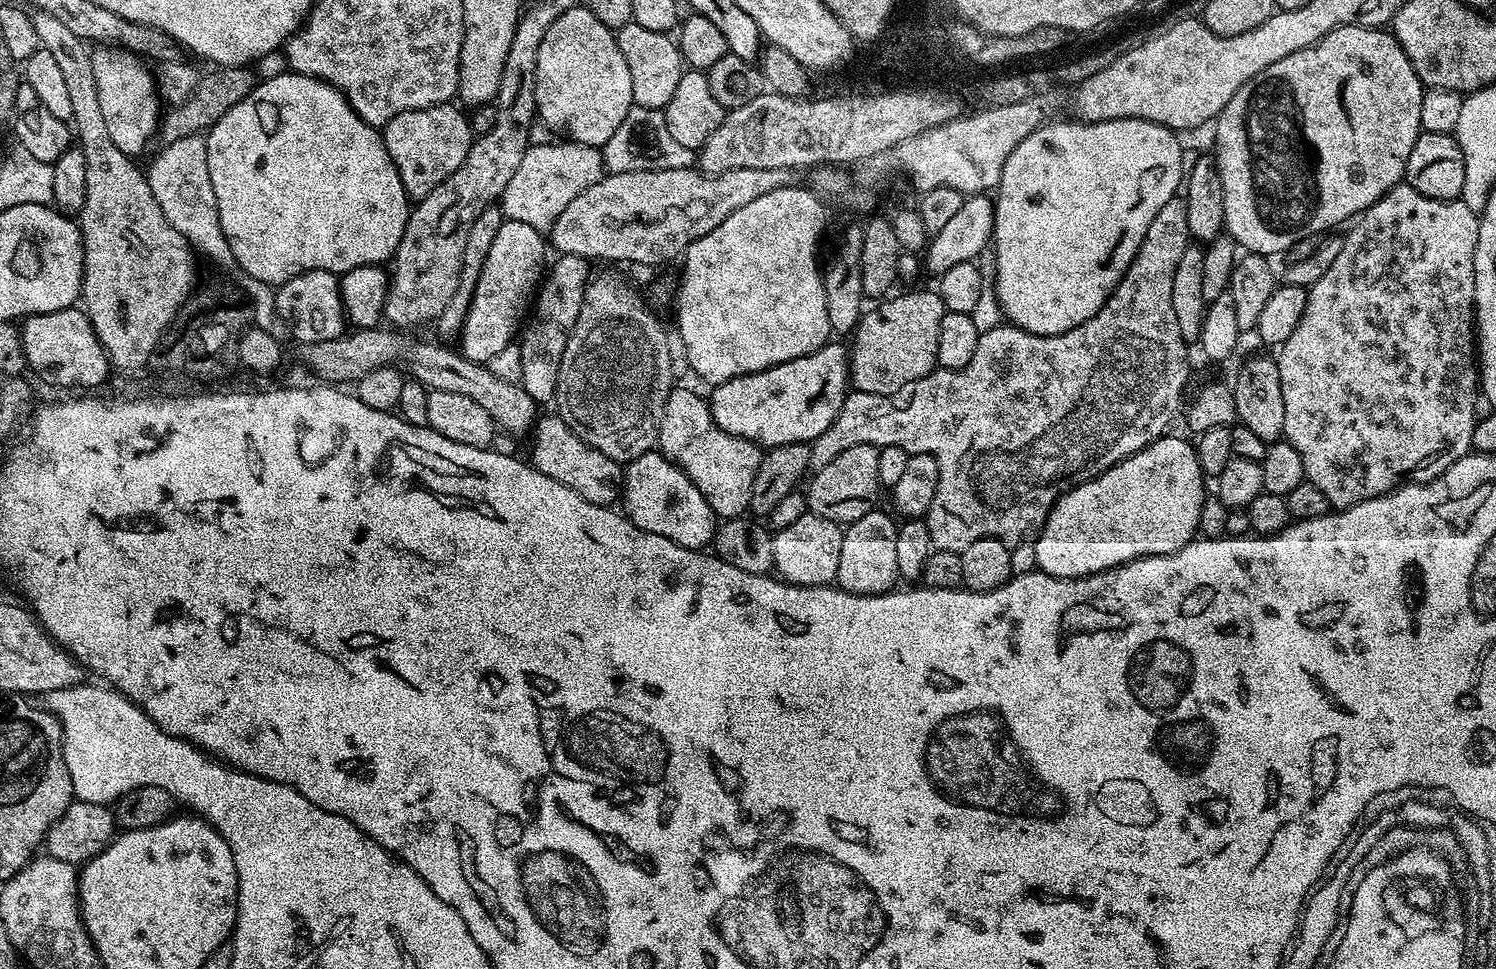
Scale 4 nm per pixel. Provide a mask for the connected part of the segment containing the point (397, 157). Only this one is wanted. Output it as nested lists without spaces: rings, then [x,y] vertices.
[[[452,102],[435,104],[422,110],[406,110],[384,125],[384,145],[394,166],[398,166],[398,178],[402,178],[409,201],[426,198],[426,194],[450,178],[450,174],[454,174],[454,170],[458,170],[468,156],[474,133],[469,117],[465,113],[463,116],[459,110]]]

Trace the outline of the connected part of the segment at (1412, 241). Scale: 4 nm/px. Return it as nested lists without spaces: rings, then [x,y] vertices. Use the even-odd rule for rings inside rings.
[[[1401,182],[1391,188],[1385,196],[1378,198],[1378,202],[1374,202],[1367,210],[1355,217],[1352,226],[1353,228],[1346,232],[1342,250],[1338,253],[1338,258],[1334,258],[1330,270],[1326,270],[1326,274],[1322,274],[1322,278],[1318,278],[1318,282],[1314,282],[1308,288],[1308,301],[1306,302],[1306,310],[1302,310],[1302,322],[1298,322],[1294,334],[1290,334],[1290,338],[1286,338],[1286,342],[1279,345],[1277,352],[1280,353],[1275,353],[1274,356],[1278,366],[1278,378],[1282,382],[1282,406],[1286,406],[1283,439],[1288,440],[1290,446],[1294,446],[1294,450],[1298,450],[1298,458],[1302,458],[1307,483],[1318,486],[1318,490],[1322,490],[1322,494],[1328,499],[1329,505],[1336,510],[1349,508],[1363,500],[1384,496],[1409,478],[1415,483],[1424,484],[1428,480],[1433,480],[1435,476],[1442,475],[1451,464],[1458,462],[1462,457],[1472,452],[1472,435],[1477,422],[1474,414],[1474,402],[1478,395],[1478,348],[1474,343],[1474,305],[1476,302],[1476,295],[1474,294],[1474,250],[1478,246],[1478,230],[1480,229],[1478,213],[1470,210],[1470,206],[1466,206],[1461,199],[1435,200],[1434,198],[1426,198],[1426,194],[1418,194],[1418,190],[1414,190],[1406,182]]]

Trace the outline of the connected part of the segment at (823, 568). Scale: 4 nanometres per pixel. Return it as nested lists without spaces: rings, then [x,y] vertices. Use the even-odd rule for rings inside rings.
[[[811,514],[798,518],[798,522],[779,529],[773,535],[775,575],[789,584],[831,585],[838,574],[838,554],[842,554],[843,537],[841,525],[830,522],[830,518]]]

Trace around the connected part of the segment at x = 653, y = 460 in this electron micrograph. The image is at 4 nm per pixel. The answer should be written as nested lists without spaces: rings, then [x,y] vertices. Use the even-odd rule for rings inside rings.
[[[659,450],[634,458],[624,468],[623,504],[623,515],[634,522],[634,526],[650,534],[662,534],[662,538],[670,538],[670,542],[678,542],[678,546],[704,550],[716,535],[718,517],[710,502],[702,498],[702,490],[698,490],[687,474],[678,465],[671,464]]]

